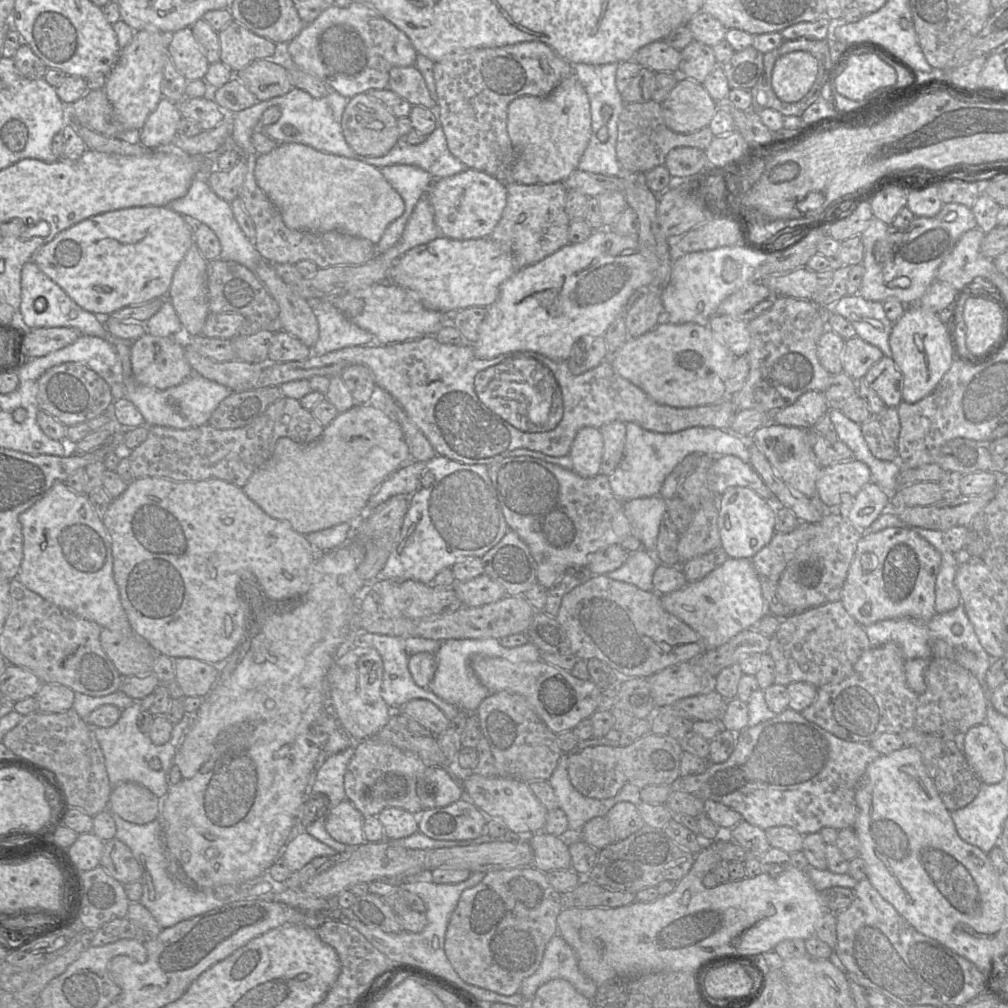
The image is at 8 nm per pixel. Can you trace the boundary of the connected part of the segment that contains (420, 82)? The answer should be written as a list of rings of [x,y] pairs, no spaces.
[[[415,65],[391,68],[388,89],[407,100],[412,106],[421,106],[430,110],[436,106],[423,76]]]

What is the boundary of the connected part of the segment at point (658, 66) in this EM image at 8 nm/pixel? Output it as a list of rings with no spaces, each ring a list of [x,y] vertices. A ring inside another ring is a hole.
[[[663,40],[654,41],[640,48],[633,61],[641,67],[657,72],[678,73],[681,52]]]

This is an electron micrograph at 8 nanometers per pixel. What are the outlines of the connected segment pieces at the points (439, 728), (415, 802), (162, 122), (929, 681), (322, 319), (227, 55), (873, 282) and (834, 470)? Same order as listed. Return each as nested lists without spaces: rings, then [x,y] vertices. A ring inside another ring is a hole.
[[[412,699],[393,712],[411,717],[434,736],[444,732],[450,724],[450,720],[437,706],[424,699]]]
[[[376,738],[355,741],[355,750],[344,775],[346,799],[352,802],[364,818],[377,817],[386,808],[401,808],[419,816],[423,808],[417,794],[417,783],[427,768],[416,754],[381,742]]]
[[[166,97],[161,98],[140,130],[140,143],[143,146],[152,150],[171,144],[182,119],[178,105]]]
[[[931,659],[924,674],[926,690],[918,697],[915,727],[930,734],[966,733],[971,727],[986,722],[987,694],[975,675],[948,659]]]
[[[308,299],[319,325],[319,337],[311,348],[321,356],[329,352],[368,344],[373,335],[351,322],[329,299]]]
[[[237,21],[230,22],[218,32],[220,61],[234,73],[258,59],[269,59],[275,43],[259,36]]]
[[[957,203],[943,204],[933,217],[914,217],[906,229],[897,229],[872,218],[860,238],[864,246],[862,265],[865,273],[859,293],[869,301],[897,299],[904,305],[916,304],[936,280],[936,272],[963,233],[977,228],[968,207]]]
[[[855,459],[821,467],[816,480],[817,501],[837,509],[843,495],[855,496],[871,481],[868,466]]]

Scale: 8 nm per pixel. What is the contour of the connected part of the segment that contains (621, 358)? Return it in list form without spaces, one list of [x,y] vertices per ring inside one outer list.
[[[662,319],[651,331],[637,338],[628,338],[616,352],[611,353],[608,360],[618,375],[643,390],[655,402],[675,408],[692,408],[711,405],[725,398],[725,383],[732,369],[735,358],[736,357],[731,351],[713,335],[708,325],[697,323],[673,324]]]

